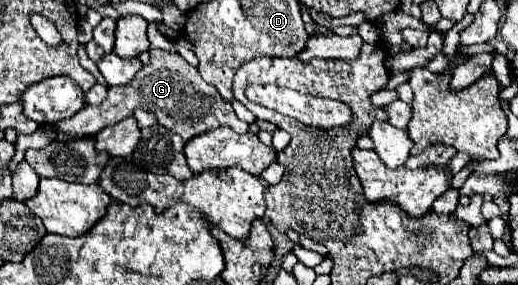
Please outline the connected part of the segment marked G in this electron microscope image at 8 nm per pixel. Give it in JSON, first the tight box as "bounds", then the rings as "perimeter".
{"bounds":[52,47,248,143],"perimeter":[[[150,47],[148,53],[150,53],[150,63],[144,65],[136,73],[136,77],[130,81],[130,85],[110,87],[108,97],[104,99],[102,105],[98,105],[98,107],[88,105],[80,113],[76,113],[74,117],[64,119],[64,121],[56,121],[52,125],[54,139],[64,143],[64,141],[92,137],[92,135],[100,133],[102,129],[116,125],[122,119],[130,117],[136,109],[152,111],[158,117],[160,125],[164,125],[172,133],[178,133],[184,141],[188,141],[200,133],[206,133],[210,129],[222,127],[222,125],[228,125],[236,133],[248,131],[248,123],[244,123],[236,117],[232,105],[228,101],[224,101],[220,97],[220,93],[216,93],[216,87],[208,85],[200,77],[196,67],[188,65],[178,53],[170,53],[166,49]]]}

